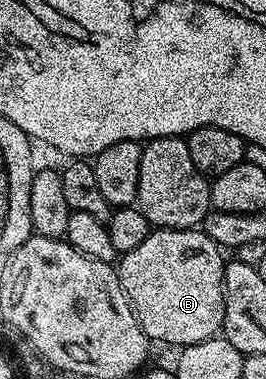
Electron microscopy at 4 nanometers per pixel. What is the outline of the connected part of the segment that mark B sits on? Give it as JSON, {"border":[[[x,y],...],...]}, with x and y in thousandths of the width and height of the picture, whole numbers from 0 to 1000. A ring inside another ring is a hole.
{"border":[[[726,602],[568,607],[556,628],[541,628],[541,639],[511,649],[511,660],[455,668],[436,697],[451,755],[504,810],[553,900],[598,897],[609,908],[695,913],[767,902],[823,884],[850,805],[842,712],[853,689],[835,686],[835,675],[838,657],[823,654],[812,639],[797,639],[797,628],[782,628],[771,612]]]}

